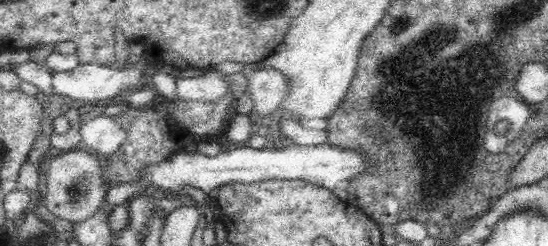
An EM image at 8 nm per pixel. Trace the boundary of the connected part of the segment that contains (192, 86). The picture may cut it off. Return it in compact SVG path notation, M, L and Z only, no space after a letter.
M209 70L205 77L187 77L179 79L176 83L175 93L185 101L202 101L207 103L208 100L219 98L225 89L230 85L225 82L223 73Z

